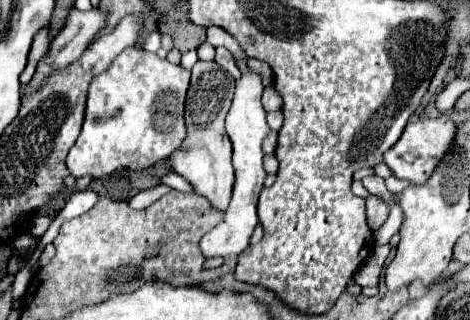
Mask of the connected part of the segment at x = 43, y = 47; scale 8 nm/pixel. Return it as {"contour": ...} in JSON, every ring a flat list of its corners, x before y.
{"contour":[[41,28,37,32,37,36,33,38,33,44,31,44,31,52,29,52,29,62,27,62,27,68,21,76,21,84,29,84,29,80,33,78,35,74,35,68,37,68,37,62,49,52,49,36,47,36,47,28]]}

